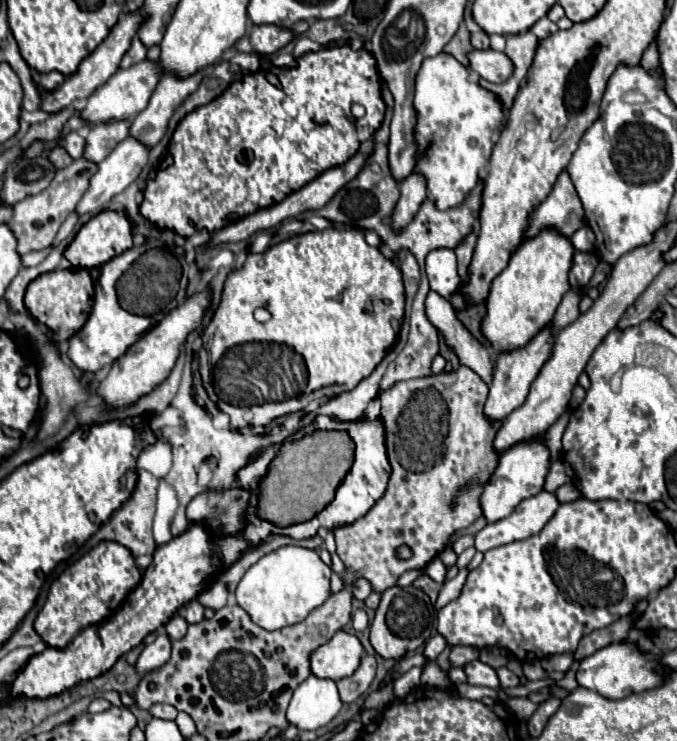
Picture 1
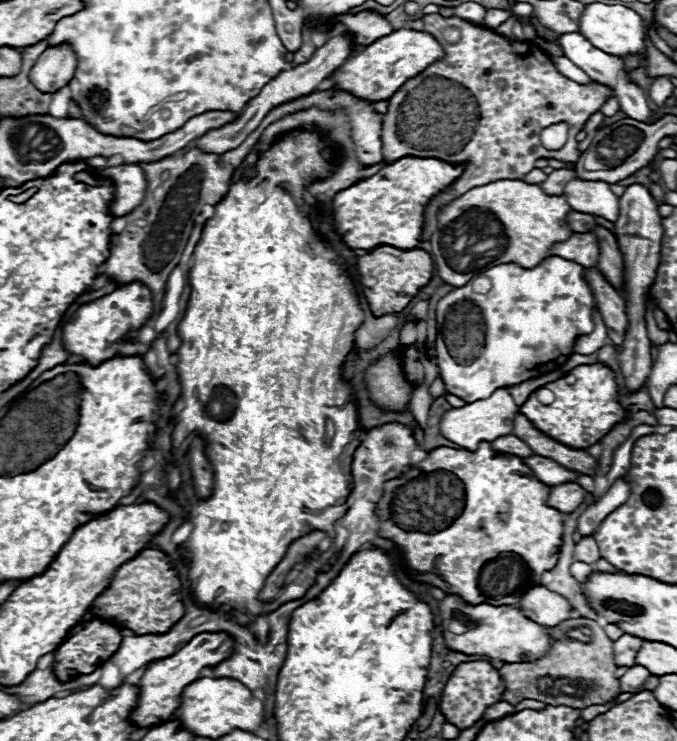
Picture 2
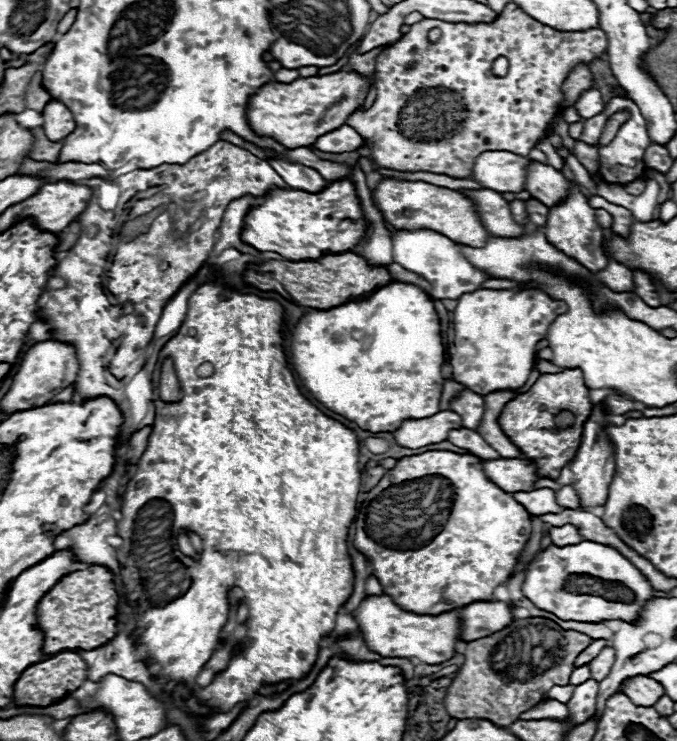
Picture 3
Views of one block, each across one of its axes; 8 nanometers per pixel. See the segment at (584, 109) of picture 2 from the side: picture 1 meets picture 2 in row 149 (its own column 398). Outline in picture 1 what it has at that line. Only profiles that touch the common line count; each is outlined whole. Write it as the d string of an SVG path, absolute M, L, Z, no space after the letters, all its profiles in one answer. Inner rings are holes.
M460 366L458 372L450 372L450 374L436 374L436 376L428 376L428 378L414 378L408 382L398 382L396 386L392 386L390 390L380 394L380 402L382 402L382 412L380 412L380 420L384 424L384 436L386 436L386 452L388 452L388 460L392 466L392 474L388 480L388 488L386 494L380 498L380 502L376 502L368 514L364 514L362 518L358 518L356 522L348 524L348 526L338 526L334 528L334 536L336 536L336 554L340 556L340 560L344 562L344 574L342 580L348 586L348 582L354 582L356 578L366 578L370 580L374 592L384 592L388 586L394 586L396 580L408 572L408 570L416 570L416 568L426 568L434 556L438 556L450 542L452 534L458 530L464 530L466 526L470 526L478 516L482 516L482 506L480 506L480 494L484 484L488 482L488 478L492 476L492 472L498 466L498 452L494 450L494 438L502 426L500 422L492 422L486 414L484 414L484 402L488 398L488 386L482 382L482 378L478 374L474 374L468 366ZM400 544L408 544L412 548L412 558L410 560L398 560L396 558L396 546Z

